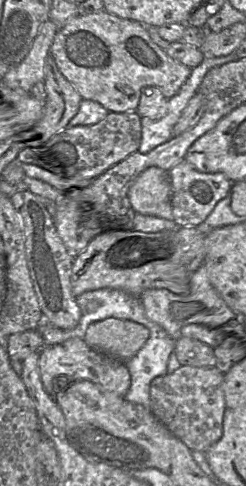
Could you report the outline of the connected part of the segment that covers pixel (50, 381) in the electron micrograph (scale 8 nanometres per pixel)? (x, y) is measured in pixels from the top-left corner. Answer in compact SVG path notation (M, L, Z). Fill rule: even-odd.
M70 338L62 343L44 347L40 351L38 365L43 387L52 397L81 380L91 381L123 398L130 387L130 374L123 362L92 349L80 338Z

